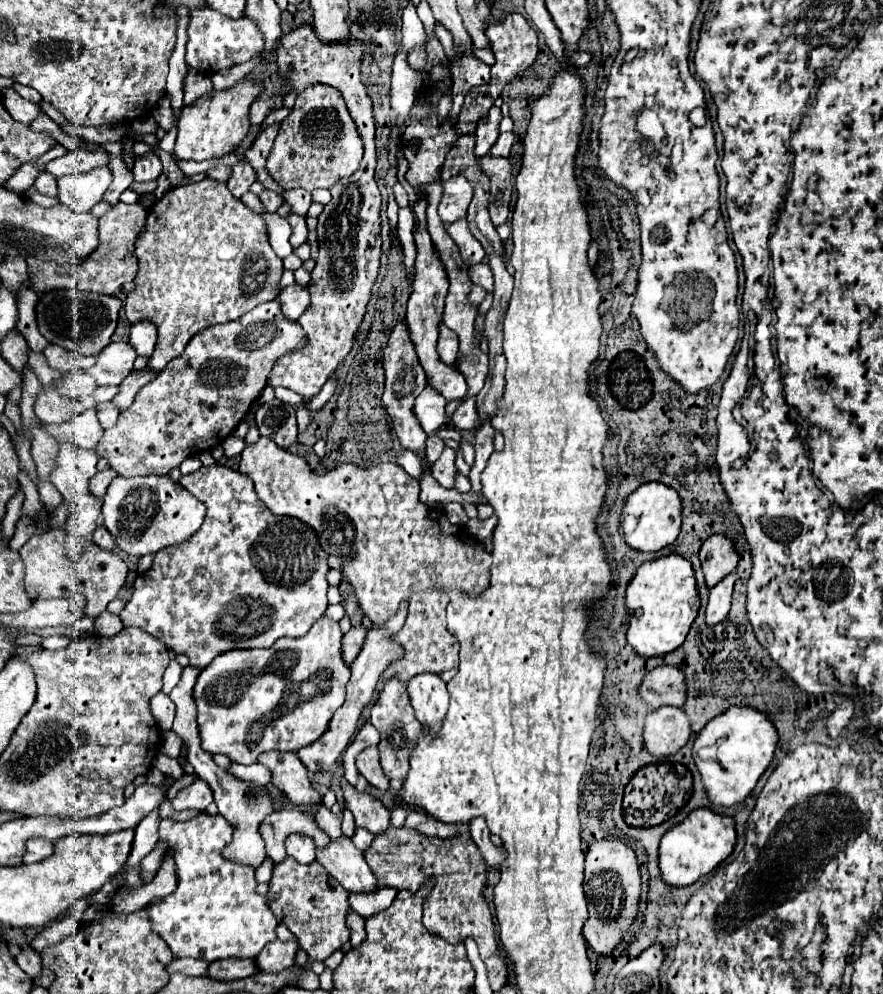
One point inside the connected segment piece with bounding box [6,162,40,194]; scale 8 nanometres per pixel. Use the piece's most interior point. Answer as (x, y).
(25, 175)

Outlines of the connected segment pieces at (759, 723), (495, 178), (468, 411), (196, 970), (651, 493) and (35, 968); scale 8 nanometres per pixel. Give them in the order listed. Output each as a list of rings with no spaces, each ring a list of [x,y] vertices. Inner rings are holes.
[[[732,706],[728,712],[710,720],[694,742],[694,762],[702,774],[708,798],[714,806],[732,806],[742,802],[756,786],[774,758],[778,730],[764,712],[748,706]],[[724,738],[724,764],[718,756],[718,742]]]
[[[484,156],[480,160],[480,166],[488,172],[492,180],[490,204],[488,204],[492,224],[494,226],[506,224],[512,202],[512,166],[506,158],[494,158],[494,156]]]
[[[468,400],[464,404],[458,406],[458,410],[454,412],[452,416],[452,424],[454,428],[458,430],[470,430],[470,432],[476,432],[480,426],[478,426],[478,416],[476,416],[476,402],[474,400]]]
[[[178,958],[168,966],[168,972],[182,972],[188,976],[208,976],[208,962],[206,960],[184,960]]]
[[[660,482],[642,484],[636,492],[632,492],[626,500],[624,512],[640,514],[636,530],[626,536],[626,542],[634,550],[640,550],[640,552],[658,552],[658,550],[670,546],[682,530],[682,500],[680,500],[680,494],[674,488],[668,488]]]
[[[24,946],[24,948],[20,950],[20,954],[16,956],[16,962],[18,962],[18,966],[20,966],[30,978],[40,976],[40,972],[42,972],[40,954],[38,954],[34,948],[30,948],[30,946]]]

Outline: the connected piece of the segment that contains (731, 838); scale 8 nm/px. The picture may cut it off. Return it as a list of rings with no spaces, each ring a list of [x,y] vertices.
[[[698,808],[686,816],[684,822],[670,828],[660,842],[660,870],[662,878],[670,886],[690,886],[700,876],[712,872],[720,862],[724,862],[736,846],[734,820],[720,816],[710,808]]]

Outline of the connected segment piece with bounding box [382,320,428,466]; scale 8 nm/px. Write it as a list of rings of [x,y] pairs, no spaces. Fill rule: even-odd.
[[[402,320],[400,324],[394,326],[392,334],[390,334],[390,340],[388,340],[388,346],[384,348],[384,370],[386,370],[386,390],[384,390],[384,396],[382,396],[382,402],[388,410],[388,414],[392,416],[392,424],[394,424],[394,430],[400,438],[400,444],[412,452],[418,454],[418,458],[424,462],[424,466],[428,464],[426,462],[426,456],[424,456],[424,442],[426,442],[426,434],[420,426],[420,422],[416,420],[412,408],[414,408],[414,400],[416,396],[424,390],[426,386],[426,376],[424,376],[424,370],[418,362],[418,356],[416,356],[416,350],[414,350],[414,344],[408,336],[408,330],[406,330],[406,322]]]

